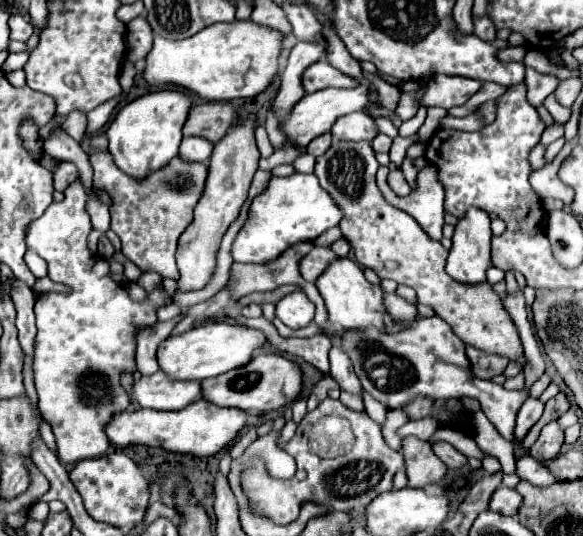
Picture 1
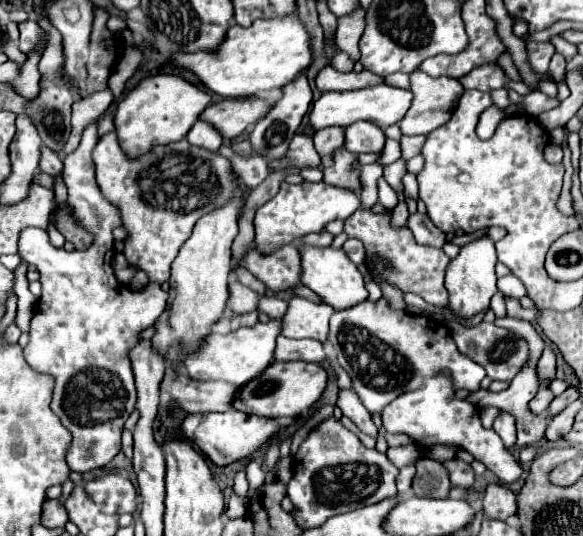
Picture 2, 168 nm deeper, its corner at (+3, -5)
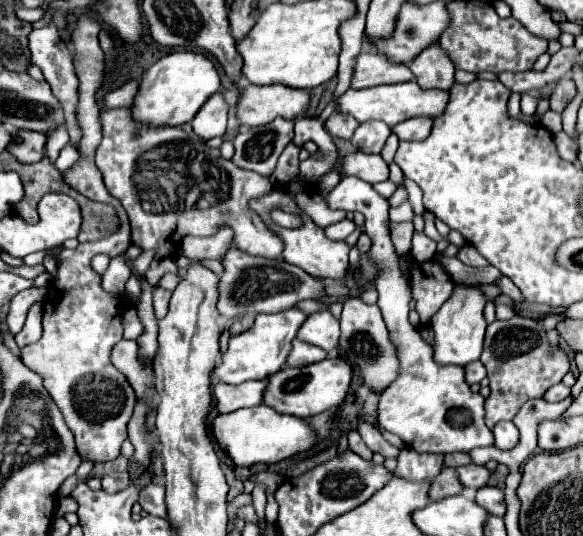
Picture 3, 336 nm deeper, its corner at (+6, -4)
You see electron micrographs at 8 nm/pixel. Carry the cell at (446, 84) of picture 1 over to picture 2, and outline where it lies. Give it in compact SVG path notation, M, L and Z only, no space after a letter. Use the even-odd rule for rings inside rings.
M416 69L410 75L410 89L414 93L414 101L412 101L412 107L408 109L408 113L404 115L404 119L400 121L402 135L428 135L436 127L442 127L450 119L454 103L464 91L464 87L458 83L458 79L446 77L446 75L444 77L430 77L420 69Z

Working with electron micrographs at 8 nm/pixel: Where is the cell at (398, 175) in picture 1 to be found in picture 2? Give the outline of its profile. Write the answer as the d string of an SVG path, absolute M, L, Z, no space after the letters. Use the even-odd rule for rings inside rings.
M400 199L392 211L392 229L400 229L406 225L408 225L408 209L406 209L404 199Z

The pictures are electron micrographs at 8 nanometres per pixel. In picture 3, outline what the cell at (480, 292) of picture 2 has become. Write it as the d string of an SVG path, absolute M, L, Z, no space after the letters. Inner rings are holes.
M455 282L451 298L439 308L439 312L431 318L431 326L435 332L435 360L439 364L459 364L465 366L479 358L485 336L485 316L483 308L491 298L481 290L481 282L465 284Z

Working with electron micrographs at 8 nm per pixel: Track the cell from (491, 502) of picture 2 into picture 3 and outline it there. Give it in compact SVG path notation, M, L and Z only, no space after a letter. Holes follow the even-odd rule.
M483 486L477 490L477 504L493 516L505 514L505 494L497 486Z

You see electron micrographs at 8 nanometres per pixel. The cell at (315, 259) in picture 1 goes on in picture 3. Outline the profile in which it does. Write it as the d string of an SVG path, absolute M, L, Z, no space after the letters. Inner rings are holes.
M99 100L99 108L103 140L97 148L95 164L103 174L109 194L123 204L129 216L131 242L141 250L155 250L145 274L151 286L157 286L167 272L175 272L175 246L179 246L185 236L211 236L211 230L217 230L221 224L233 228L235 246L241 252L281 258L283 240L263 226L261 216L249 208L251 200L273 190L269 178L225 160L219 150L209 148L195 136L189 124L149 128L135 122L129 108L103 110L103 100Z

